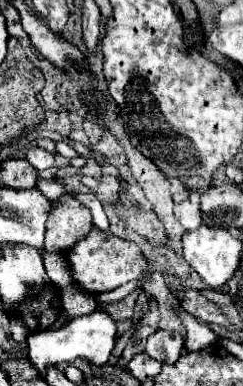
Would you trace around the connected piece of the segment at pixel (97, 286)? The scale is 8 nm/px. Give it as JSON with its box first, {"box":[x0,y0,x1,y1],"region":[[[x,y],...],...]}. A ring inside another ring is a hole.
{"box":[66,227,148,295],"region":[[[96,227],[88,233],[86,239],[82,239],[80,243],[76,243],[72,249],[66,251],[66,259],[74,275],[74,285],[82,287],[92,295],[112,291],[132,279],[148,279],[148,263],[142,257],[140,249],[134,243],[112,237]]]}

